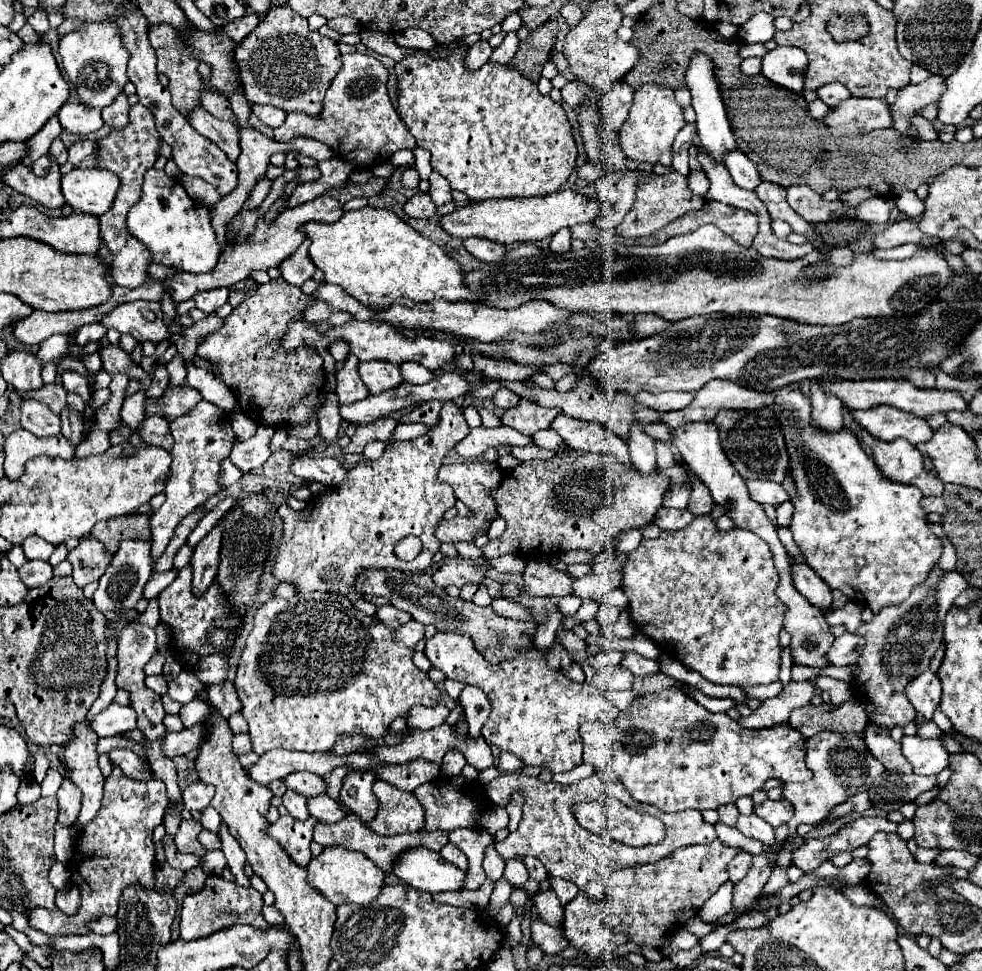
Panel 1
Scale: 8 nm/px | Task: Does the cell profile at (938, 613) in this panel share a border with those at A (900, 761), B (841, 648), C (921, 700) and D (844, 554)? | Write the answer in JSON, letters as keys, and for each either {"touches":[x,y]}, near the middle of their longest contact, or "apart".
{"A":{"touches":[879,724]},"B":{"touches":[863,647]},"C":{"touches":[907,697]},"D":{"touches":[910,592]}}

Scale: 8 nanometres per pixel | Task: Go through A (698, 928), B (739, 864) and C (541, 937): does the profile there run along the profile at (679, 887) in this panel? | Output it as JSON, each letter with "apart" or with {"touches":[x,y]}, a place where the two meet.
{"A":{"touches":[690,919]},"B":{"touches":[729,863]},"C":{"touches":[564,936]}}

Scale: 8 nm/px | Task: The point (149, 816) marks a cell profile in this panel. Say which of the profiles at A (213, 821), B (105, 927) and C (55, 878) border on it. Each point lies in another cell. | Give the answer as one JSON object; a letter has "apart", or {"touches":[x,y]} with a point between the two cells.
{"A":"apart","B":{"touches":[97,919]},"C":{"touches":[69,872]}}

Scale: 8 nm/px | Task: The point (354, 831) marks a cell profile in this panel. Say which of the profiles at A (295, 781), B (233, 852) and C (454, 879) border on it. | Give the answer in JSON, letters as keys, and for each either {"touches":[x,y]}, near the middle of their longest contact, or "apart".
{"A":"apart","B":"apart","C":{"touches":[413,848]}}

